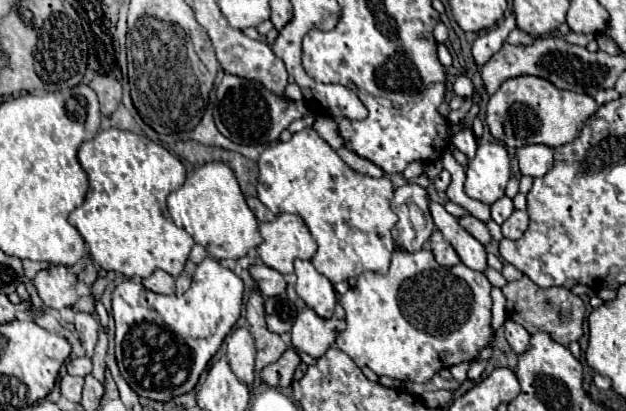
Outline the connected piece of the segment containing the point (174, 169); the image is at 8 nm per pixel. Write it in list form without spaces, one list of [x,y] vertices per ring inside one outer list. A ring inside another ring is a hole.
[[[107,128],[93,140],[83,142],[79,162],[89,176],[89,192],[83,206],[71,212],[69,222],[83,236],[93,260],[101,268],[125,274],[127,278],[147,278],[157,268],[177,278],[195,244],[163,212],[167,194],[185,182],[181,160],[141,134]]]

